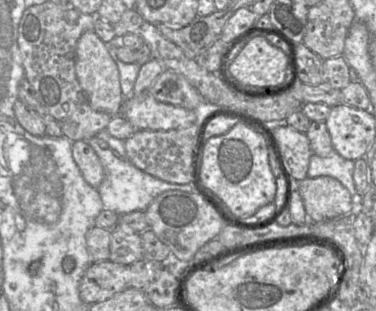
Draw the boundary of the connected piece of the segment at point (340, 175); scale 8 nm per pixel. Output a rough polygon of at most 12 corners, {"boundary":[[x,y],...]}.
{"boundary":[[336,151],[312,154],[307,177],[333,177],[357,193],[355,161]]}

